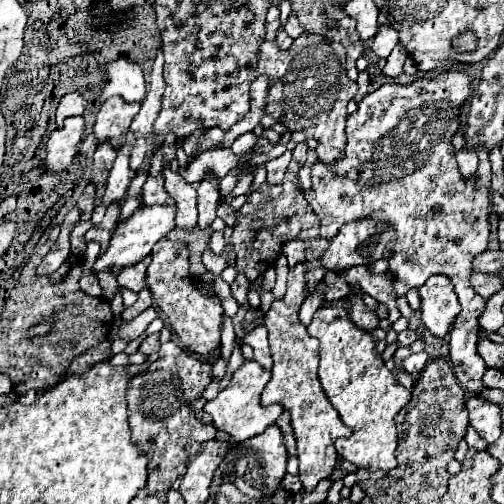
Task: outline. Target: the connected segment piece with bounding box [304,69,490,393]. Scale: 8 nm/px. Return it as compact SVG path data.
M448 69L436 73L434 77L412 81L410 85L390 83L382 85L374 93L368 93L358 103L358 111L346 119L346 157L332 167L312 165L312 193L308 191L304 197L318 215L320 235L326 239L332 239L340 225L354 219L382 219L392 225L396 239L388 245L382 259L388 263L386 273L396 281L418 289L432 275L450 277L462 305L462 313L456 317L456 325L450 333L450 359L454 363L454 373L460 385L476 393L486 389L482 385L486 363L476 353L478 315L484 311L484 299L476 297L468 279L472 275L474 255L482 253L488 245L490 197L486 187L476 185L478 175L468 179L462 177L452 147L452 137L460 129L460 109L472 91L472 79L464 69Z

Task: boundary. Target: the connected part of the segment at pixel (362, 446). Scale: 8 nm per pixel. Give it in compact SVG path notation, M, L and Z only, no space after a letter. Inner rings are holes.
M320 307L314 313L308 333L320 341L320 367L318 377L322 389L340 413L342 423L352 429L350 437L336 441L336 451L342 459L368 471L394 469L396 457L396 421L394 417L410 401L410 391L396 383L390 369L384 365L380 353L374 349L374 341L366 331L356 327L342 307Z

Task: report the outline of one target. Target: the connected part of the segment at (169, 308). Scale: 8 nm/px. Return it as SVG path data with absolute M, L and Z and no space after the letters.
M160 239L152 249L152 261L146 269L146 285L152 291L154 307L162 309L168 319L168 325L180 345L186 351L208 355L220 345L220 315L222 305L218 297L210 297L198 291L196 281L188 273L188 249L184 243L172 243L168 239Z

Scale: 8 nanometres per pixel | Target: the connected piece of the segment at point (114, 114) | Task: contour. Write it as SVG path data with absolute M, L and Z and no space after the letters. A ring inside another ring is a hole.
M110 97L96 115L94 137L98 139L98 143L110 141L114 143L114 147L120 147L124 143L130 121L138 111L138 103L126 103L122 97Z

